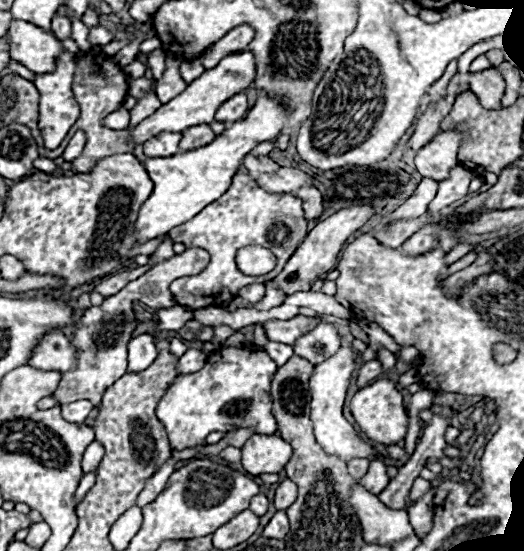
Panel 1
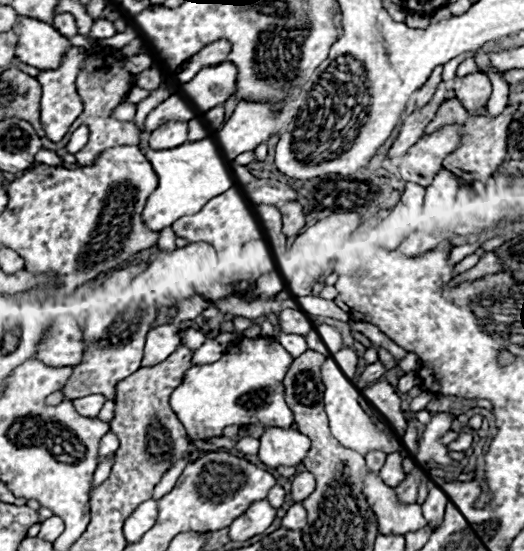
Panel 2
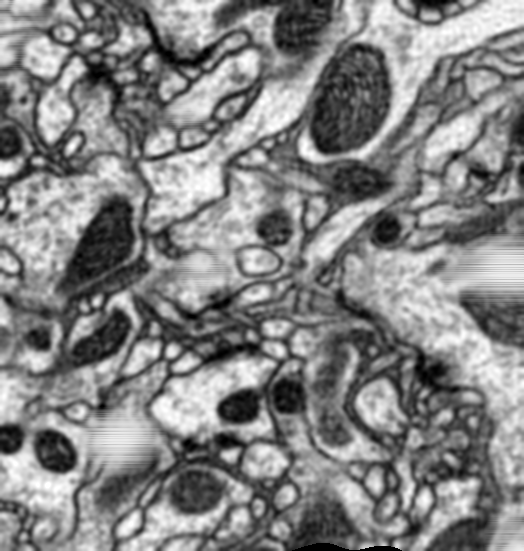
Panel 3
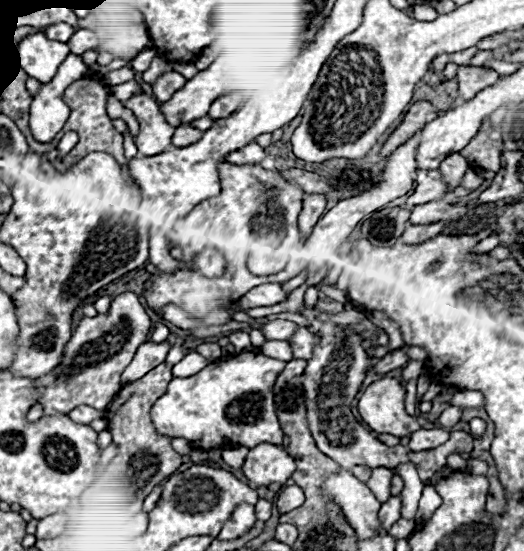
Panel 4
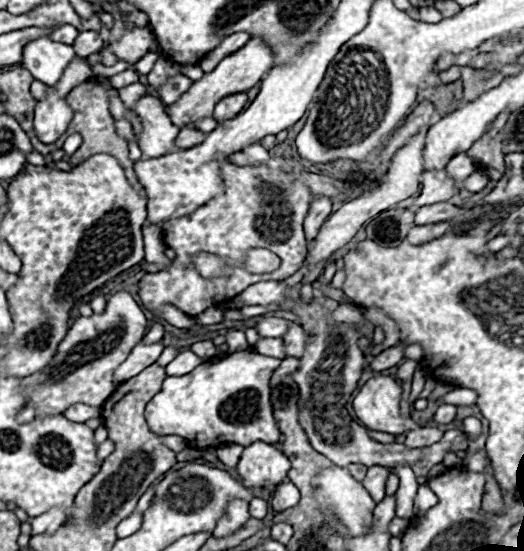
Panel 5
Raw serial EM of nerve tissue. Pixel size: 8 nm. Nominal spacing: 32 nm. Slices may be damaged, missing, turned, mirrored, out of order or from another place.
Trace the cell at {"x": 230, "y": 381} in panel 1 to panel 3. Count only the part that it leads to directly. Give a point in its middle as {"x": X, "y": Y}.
{"x": 226, "y": 399}

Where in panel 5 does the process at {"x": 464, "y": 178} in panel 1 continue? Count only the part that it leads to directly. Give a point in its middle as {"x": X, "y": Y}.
{"x": 462, "y": 166}

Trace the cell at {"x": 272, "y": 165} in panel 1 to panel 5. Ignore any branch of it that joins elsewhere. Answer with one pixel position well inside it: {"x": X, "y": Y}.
{"x": 253, "y": 153}

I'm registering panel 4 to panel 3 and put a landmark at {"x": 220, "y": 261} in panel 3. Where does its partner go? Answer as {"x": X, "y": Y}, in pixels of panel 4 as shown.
{"x": 226, "y": 260}

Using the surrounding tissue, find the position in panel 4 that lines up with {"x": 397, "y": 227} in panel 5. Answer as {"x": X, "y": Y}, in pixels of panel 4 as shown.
{"x": 392, "y": 225}

